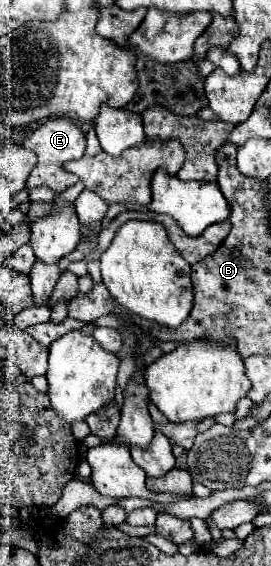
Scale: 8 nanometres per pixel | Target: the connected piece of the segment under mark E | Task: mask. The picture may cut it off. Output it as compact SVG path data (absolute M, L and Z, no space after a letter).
M57 117L57 119L49 119L45 121L37 131L33 131L33 135L23 143L27 149L33 149L39 157L37 167L31 171L29 179L27 179L27 189L33 187L41 187L47 185L53 191L65 191L67 187L75 185L79 181L77 175L71 175L67 171L63 171L63 165L71 159L79 159L85 153L85 133L79 125L73 123L71 117Z

